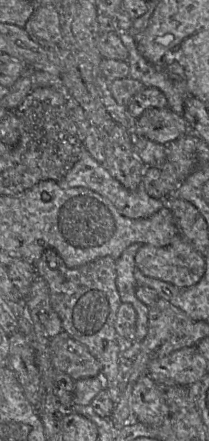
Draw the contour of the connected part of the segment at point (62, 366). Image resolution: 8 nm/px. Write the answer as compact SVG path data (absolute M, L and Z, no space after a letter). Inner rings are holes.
M66 332L50 340L51 362L56 372L63 372L76 382L100 375L101 366L87 347Z

